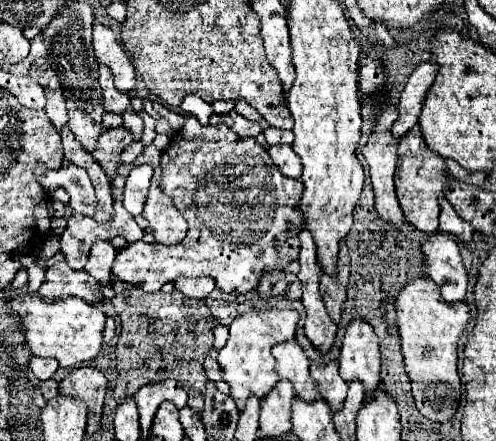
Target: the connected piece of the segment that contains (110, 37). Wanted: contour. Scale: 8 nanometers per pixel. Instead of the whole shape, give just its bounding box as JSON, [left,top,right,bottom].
[92,24,136,92]

